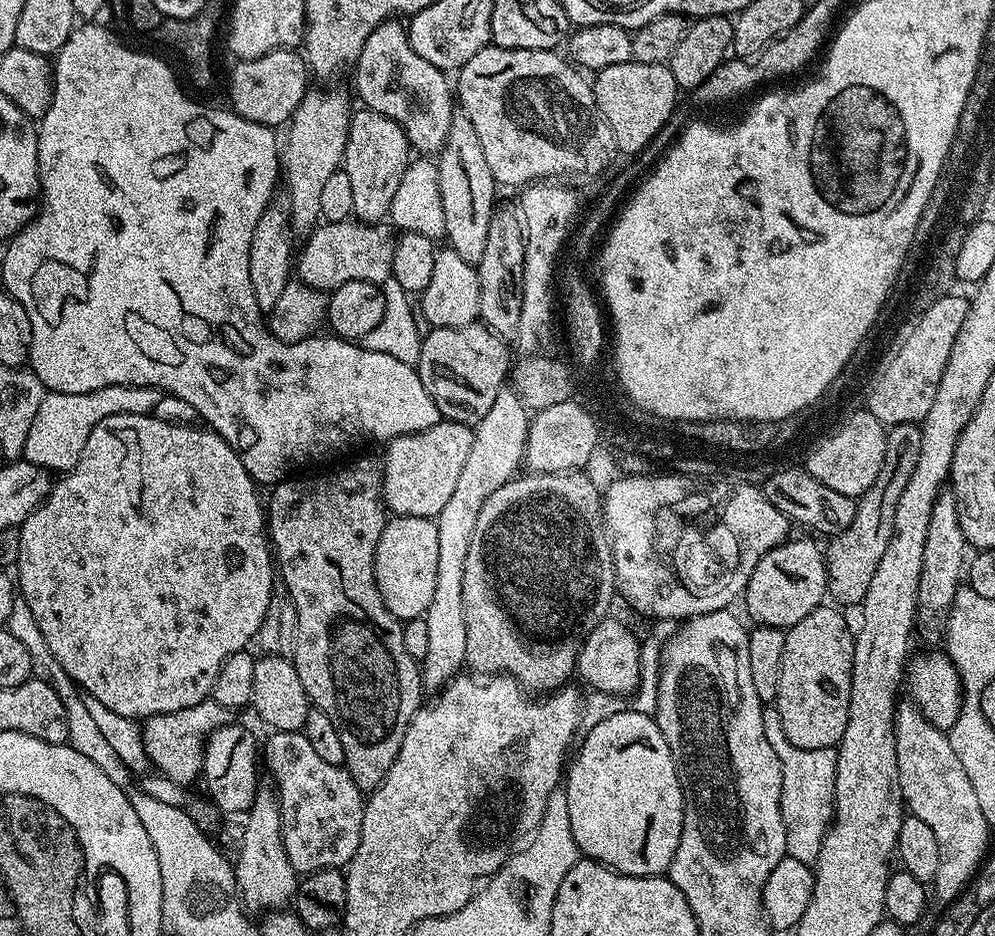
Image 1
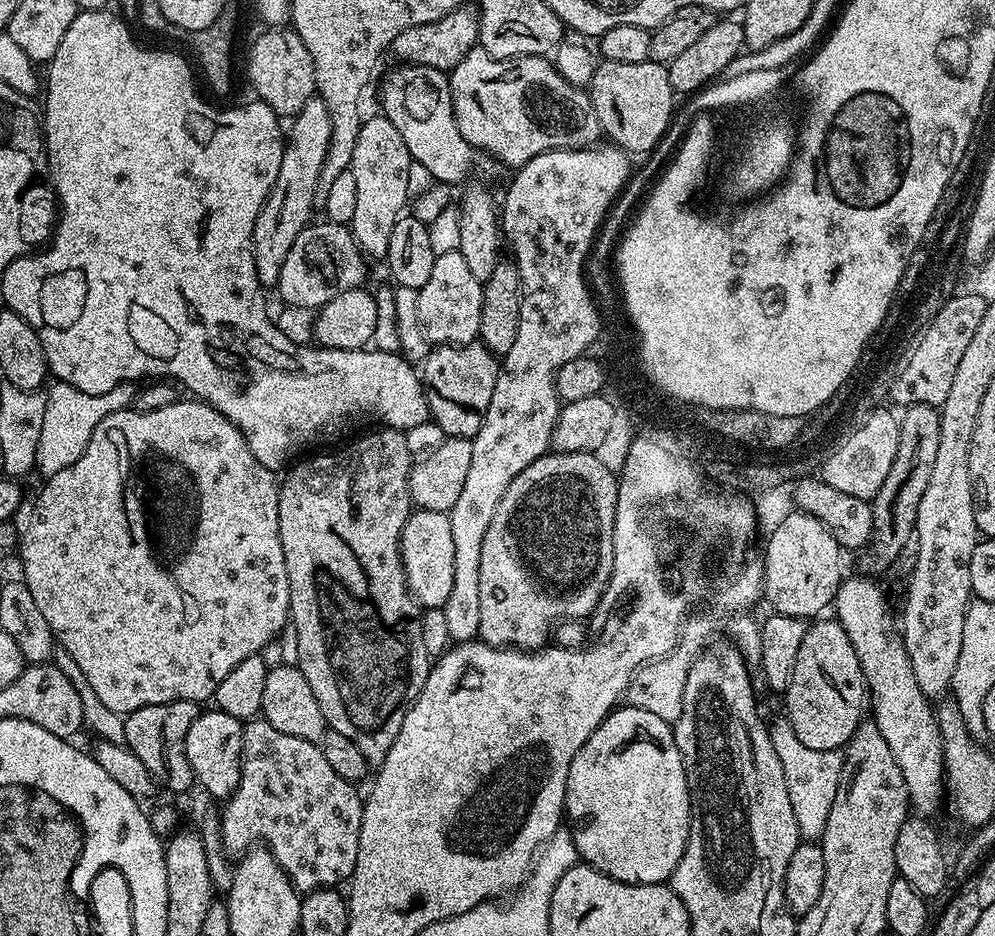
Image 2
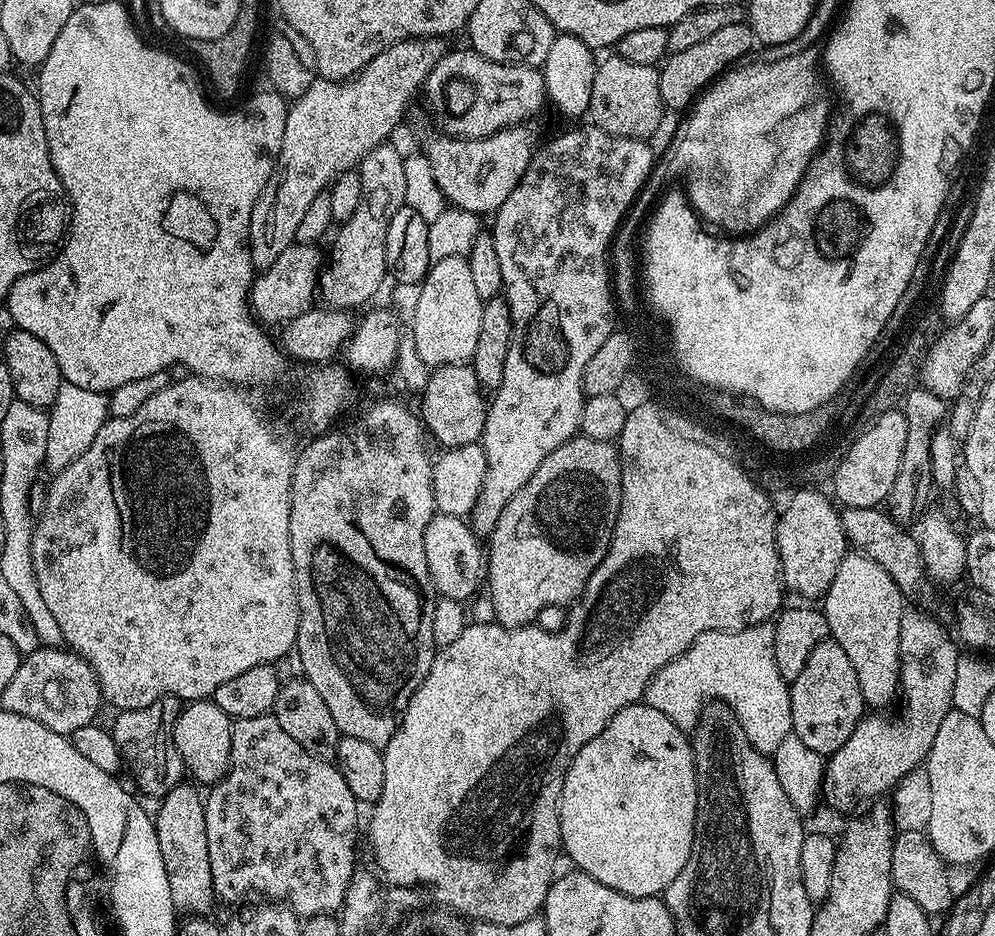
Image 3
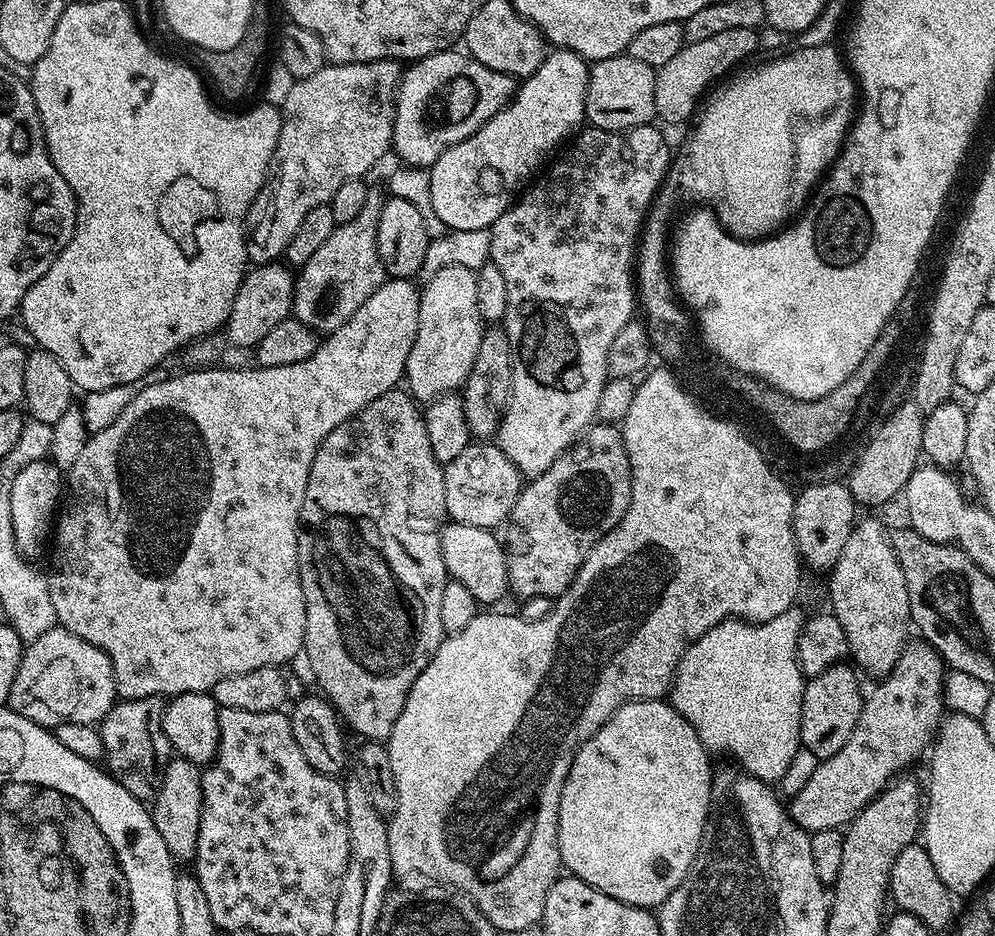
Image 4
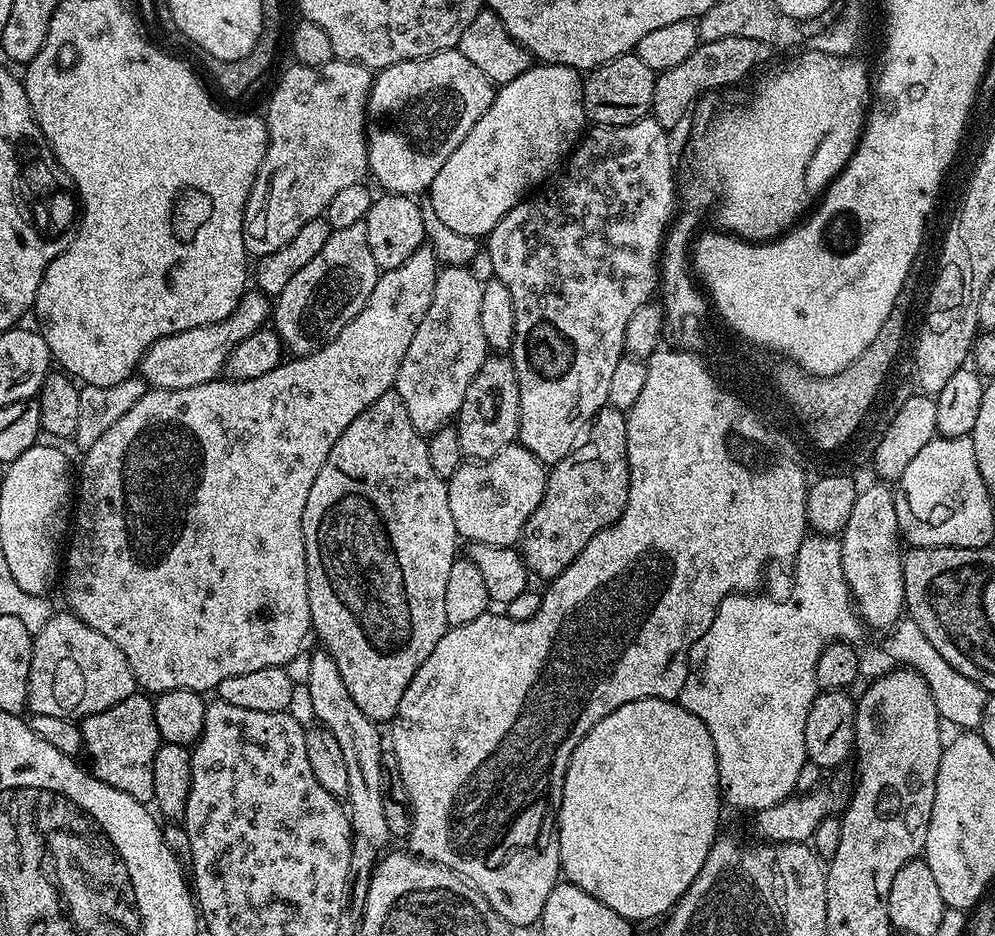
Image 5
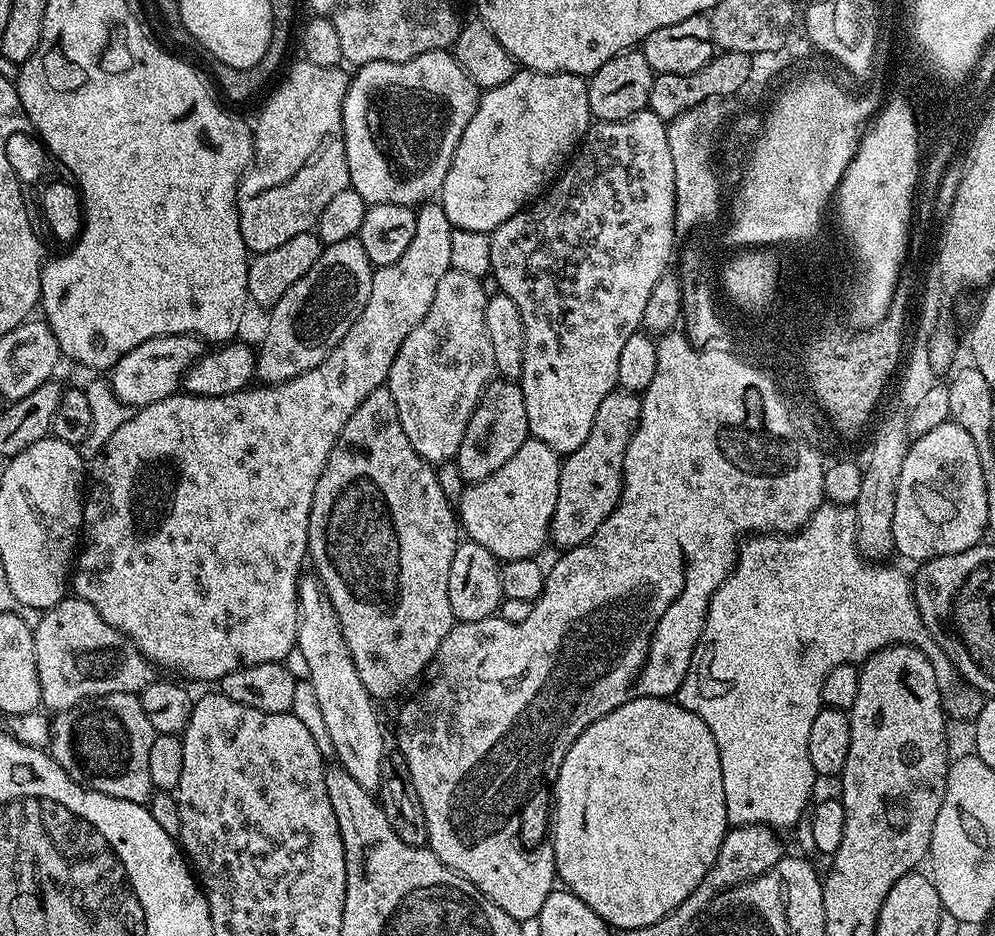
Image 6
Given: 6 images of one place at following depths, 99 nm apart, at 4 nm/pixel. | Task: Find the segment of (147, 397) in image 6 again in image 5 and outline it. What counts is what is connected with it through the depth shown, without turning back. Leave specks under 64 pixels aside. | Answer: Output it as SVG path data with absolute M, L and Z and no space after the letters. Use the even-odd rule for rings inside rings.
M259 290L245 291L238 306L224 320L206 326L194 326L178 334L158 338L144 351L138 365L139 375L144 375L143 383L153 388L166 390L186 390L190 386L202 386L217 379L224 368L226 358L238 342L250 338L270 320L270 300Z

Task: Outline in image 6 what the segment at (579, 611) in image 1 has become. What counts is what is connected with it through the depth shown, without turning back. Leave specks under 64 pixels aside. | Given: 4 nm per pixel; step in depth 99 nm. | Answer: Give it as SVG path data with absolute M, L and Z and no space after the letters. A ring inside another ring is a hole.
M617 390L617 391L611 392L610 394L606 394L606 398L602 398L602 403L600 403L598 406L598 414L594 414L594 426L590 426L590 434L586 438L586 442L582 442L582 446L578 446L578 450L574 450L573 452L567 453L567 455L563 457L562 463L560 466L560 477L558 478L558 504L554 506L554 514L552 515L552 523L550 525L550 540L553 545L555 543L557 544L558 546L557 549L567 550L569 548L573 548L574 546L578 546L582 542L586 542L594 534L594 530L598 530L598 526L602 526L602 522L606 522L606 518L610 518L610 514L616 508L616 503L618 503L620 500L620 492L624 488L624 459L626 458L626 446L630 446L630 438L633 436L633 434L635 434L636 427L638 426L638 422L640 421L640 401L641 401L641 397L637 395L637 393L635 392L625 392L623 390Z

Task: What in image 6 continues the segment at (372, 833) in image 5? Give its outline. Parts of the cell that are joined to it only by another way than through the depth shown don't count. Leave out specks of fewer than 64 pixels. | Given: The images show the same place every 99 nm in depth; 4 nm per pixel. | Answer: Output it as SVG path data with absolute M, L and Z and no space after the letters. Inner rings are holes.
M301 575L300 585L298 586L298 634L296 635L296 648L302 650L302 655L306 657L306 667L310 669L307 683L314 686L314 694L318 698L318 706L322 709L322 718L326 721L326 730L330 733L330 742L332 743L331 751L336 752L339 767L346 770L346 774L350 774L350 778L354 778L354 782L358 782L358 786L369 790L376 790L380 787L380 779L382 778L382 766L386 755L386 747L384 748L384 732L380 729L380 716L376 713L377 705L374 703L371 694L366 690L366 686L362 686L362 678L358 678L358 669L354 666L354 658L350 658L350 650L346 650L346 638L342 638L342 626L338 622L338 614L334 610L334 606L330 606L330 598L324 593L324 587L320 585L315 575Z

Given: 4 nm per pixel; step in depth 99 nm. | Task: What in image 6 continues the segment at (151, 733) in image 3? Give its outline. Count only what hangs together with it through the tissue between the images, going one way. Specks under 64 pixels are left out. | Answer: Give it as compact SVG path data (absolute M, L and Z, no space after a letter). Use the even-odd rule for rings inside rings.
M115 692L105 696L94 696L83 704L75 704L65 712L55 713L51 721L52 742L50 755L84 788L102 794L110 794L110 798L122 798L126 802L147 805L154 791L150 778L150 742L154 735L150 722L146 719L140 705L139 695L131 692Z

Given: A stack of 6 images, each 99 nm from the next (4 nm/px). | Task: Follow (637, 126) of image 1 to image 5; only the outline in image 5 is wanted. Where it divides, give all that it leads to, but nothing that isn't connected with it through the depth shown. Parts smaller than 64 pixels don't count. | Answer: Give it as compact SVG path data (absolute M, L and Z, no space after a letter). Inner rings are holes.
M622 54L613 60L604 61L600 67L591 69L583 81L585 117L596 126L632 124L635 120L645 119L652 111L656 78L657 73L652 72L650 66L646 66L646 62L642 62L642 58L638 58L635 54Z

